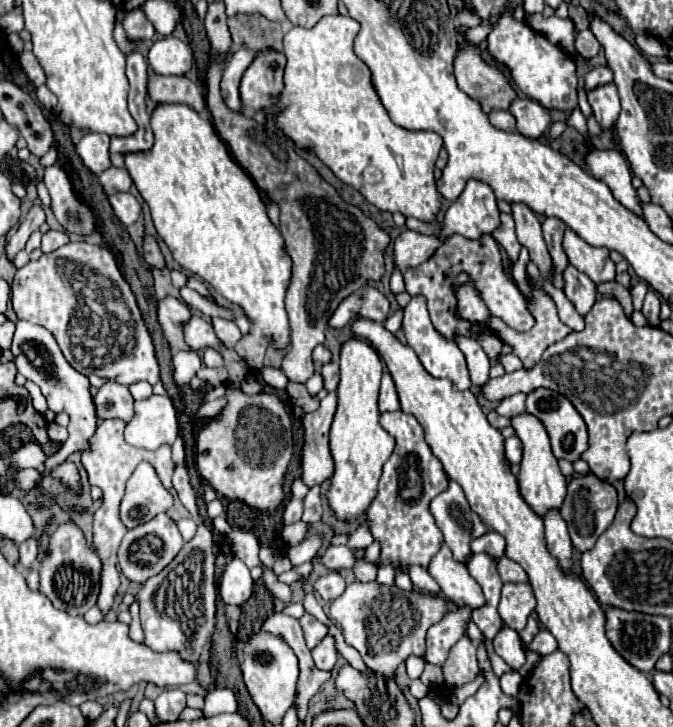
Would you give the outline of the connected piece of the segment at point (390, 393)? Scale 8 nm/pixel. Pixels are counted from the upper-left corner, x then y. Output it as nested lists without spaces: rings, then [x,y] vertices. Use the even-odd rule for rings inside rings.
[[[385,372],[381,380],[381,392],[379,392],[379,412],[393,412],[393,410],[399,410],[399,396],[395,392],[391,374]]]

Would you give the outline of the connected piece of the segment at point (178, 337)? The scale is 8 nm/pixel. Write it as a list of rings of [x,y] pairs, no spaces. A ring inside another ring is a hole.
[[[167,296],[159,300],[159,324],[163,328],[163,334],[171,346],[171,350],[185,350],[191,348],[183,340],[183,324],[191,318],[191,310],[185,302],[179,302],[173,296]]]

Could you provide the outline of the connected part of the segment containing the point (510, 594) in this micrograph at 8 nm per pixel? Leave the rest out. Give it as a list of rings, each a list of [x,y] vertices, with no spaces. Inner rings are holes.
[[[505,582],[501,600],[499,600],[499,616],[505,626],[521,632],[527,624],[527,616],[535,610],[535,596],[529,584],[513,584]]]

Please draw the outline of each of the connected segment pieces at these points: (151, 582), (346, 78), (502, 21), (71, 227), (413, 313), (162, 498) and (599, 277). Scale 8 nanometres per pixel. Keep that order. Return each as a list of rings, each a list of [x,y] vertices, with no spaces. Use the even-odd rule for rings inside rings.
[[[181,464],[173,474],[173,488],[179,494],[179,500],[193,510],[197,520],[197,534],[189,540],[175,560],[163,568],[161,574],[149,578],[139,592],[141,606],[141,626],[145,632],[145,646],[155,652],[177,652],[183,660],[197,664],[199,656],[209,648],[211,634],[215,628],[215,556],[213,556],[213,538],[211,530],[203,526],[197,514],[195,492],[189,484],[187,468]]]
[[[337,14],[337,16],[325,16],[325,18],[321,18],[321,20],[317,22],[317,26],[313,26],[313,28],[295,26],[295,28],[291,28],[291,30],[285,34],[285,40],[283,40],[283,44],[285,44],[285,56],[287,56],[287,66],[285,66],[285,90],[283,90],[281,96],[279,96],[279,110],[281,110],[281,114],[277,116],[277,126],[279,126],[299,148],[311,148],[311,150],[317,154],[317,158],[319,158],[325,166],[329,166],[329,168],[333,170],[333,174],[335,174],[341,182],[345,182],[345,184],[353,186],[355,190],[359,190],[359,192],[367,198],[367,202],[371,202],[371,204],[377,206],[379,210],[391,212],[391,214],[393,214],[393,212],[401,212],[405,218],[407,218],[407,216],[413,216],[413,218],[419,218],[419,220],[423,220],[423,222],[433,222],[435,216],[437,216],[437,212],[439,212],[439,208],[441,208],[441,200],[439,200],[439,192],[437,192],[437,188],[435,188],[435,176],[433,176],[433,172],[435,172],[435,160],[437,160],[437,156],[439,156],[439,150],[443,148],[443,140],[441,140],[437,134],[433,134],[433,132],[409,132],[409,130],[399,128],[399,126],[395,126],[395,124],[391,122],[387,110],[383,108],[383,104],[381,104],[381,100],[379,100],[379,96],[377,96],[377,92],[375,92],[375,88],[373,88],[373,84],[371,84],[371,72],[369,72],[369,68],[367,68],[367,66],[355,56],[355,52],[353,52],[353,40],[355,40],[357,32],[359,32],[359,22],[357,22],[357,20],[353,20],[351,16],[341,16],[341,14]],[[397,154],[403,156],[403,168],[397,166]]]
[[[511,14],[499,18],[497,28],[489,34],[489,52],[497,62],[503,62],[515,80],[515,84],[535,102],[547,110],[571,112],[577,108],[577,66],[575,60],[559,46],[553,46],[543,34],[535,32],[525,22],[513,20]]]
[[[49,166],[43,174],[43,182],[51,196],[51,212],[65,232],[79,236],[97,232],[93,208],[75,196],[67,174],[59,166]]]
[[[415,296],[409,306],[405,308],[405,318],[403,318],[403,330],[405,330],[405,338],[407,344],[415,350],[417,358],[421,360],[421,364],[425,366],[425,370],[435,376],[435,378],[449,378],[453,380],[455,388],[459,390],[467,390],[471,388],[471,380],[469,380],[469,372],[467,372],[467,364],[465,364],[465,356],[463,352],[457,348],[455,342],[447,340],[445,336],[439,336],[439,332],[435,330],[429,312],[427,312],[427,300],[423,300],[423,296]]]
[[[141,462],[127,482],[125,496],[121,500],[121,520],[127,528],[145,524],[159,512],[167,512],[173,506],[173,496],[163,488],[151,464]],[[145,506],[145,514],[137,516],[135,508]]]
[[[569,228],[565,230],[563,248],[565,248],[567,256],[569,256],[569,262],[579,272],[587,274],[595,284],[613,282],[615,280],[615,264],[611,262],[607,248],[589,246],[585,240],[581,240]]]

